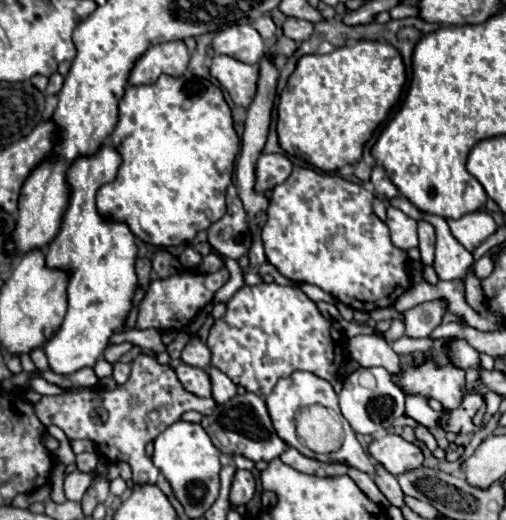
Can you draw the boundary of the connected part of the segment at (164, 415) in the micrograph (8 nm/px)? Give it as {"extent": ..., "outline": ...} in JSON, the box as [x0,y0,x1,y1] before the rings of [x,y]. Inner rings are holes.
{"extent":[36,354,216,484],"outline":[[[138,354],[132,360],[132,372],[126,384],[116,390],[94,388],[82,390],[78,394],[60,394],[44,396],[36,404],[36,416],[44,426],[58,426],[68,440],[88,438],[98,446],[98,454],[108,462],[128,462],[132,466],[132,482],[154,484],[160,470],[152,464],[152,458],[146,456],[146,442],[154,440],[164,428],[178,422],[186,410],[196,410],[202,416],[214,412],[216,402],[212,398],[200,398],[182,388],[176,378],[176,372],[170,366],[162,366],[156,358]],[[150,412],[158,412],[158,420],[150,420]]]}

